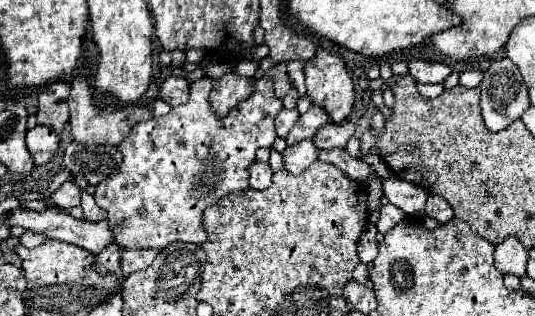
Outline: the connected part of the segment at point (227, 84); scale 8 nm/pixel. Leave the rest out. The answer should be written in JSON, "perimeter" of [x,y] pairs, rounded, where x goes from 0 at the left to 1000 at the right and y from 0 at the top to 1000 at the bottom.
{"perimeter":[[[437,225],[400,250],[400,282],[389,307],[393,339],[400,345],[400,364],[411,377],[422,370],[449,320],[464,313],[475,294],[475,263],[479,250],[445,244],[437,237]]]}

